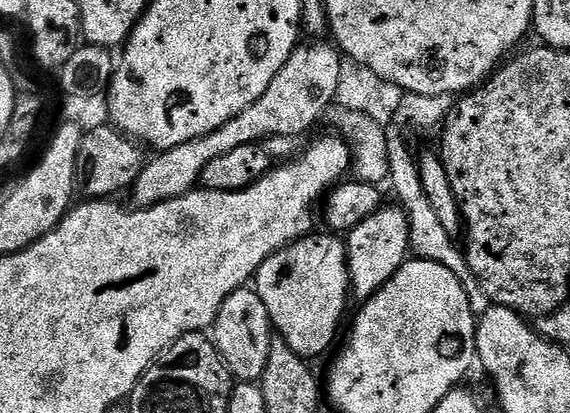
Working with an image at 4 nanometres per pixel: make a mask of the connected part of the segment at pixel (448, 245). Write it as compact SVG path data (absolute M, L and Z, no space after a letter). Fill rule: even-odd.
M403 102L394 114L394 118L387 126L388 146L389 146L389 174L390 185L396 191L399 207L403 208L408 216L410 226L410 242L408 247L411 255L417 260L429 260L438 262L462 282L462 290L466 290L466 298L470 298L470 310L476 317L480 317L493 306L489 300L486 290L482 290L480 279L470 270L465 249L460 248L457 237L452 236L442 227L442 222L438 219L435 210L430 207L430 201L426 199L426 190L422 190L422 178L420 177L420 165L417 153L412 153L411 140L419 132L428 132L431 128L439 129L444 121L448 119L450 111L449 105L444 102Z

